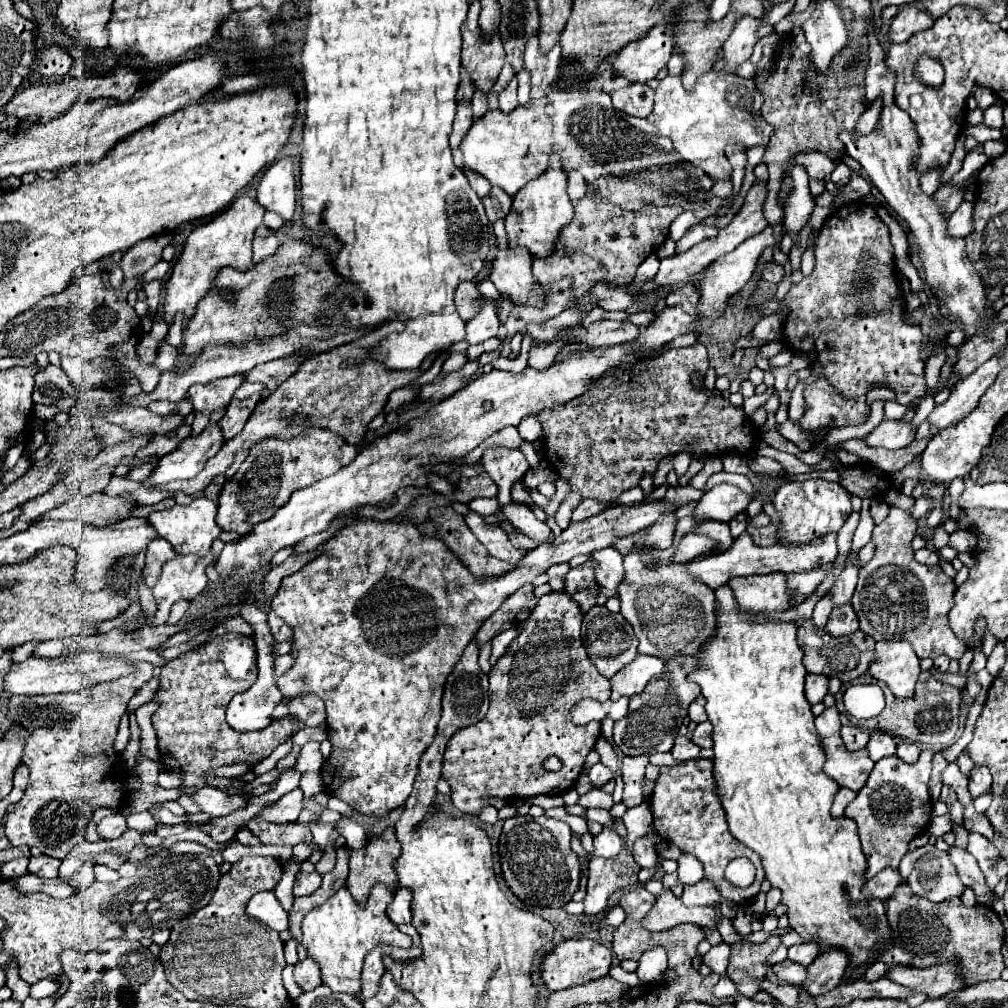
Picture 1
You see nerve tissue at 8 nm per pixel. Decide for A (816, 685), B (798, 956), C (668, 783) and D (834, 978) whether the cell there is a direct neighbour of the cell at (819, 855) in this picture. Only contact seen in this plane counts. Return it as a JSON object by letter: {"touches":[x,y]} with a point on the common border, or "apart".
{"A":{"touches":[804,691]},"B":{"touches":[816,942]},"C":{"touches":[727,822]},"D":{"touches":[844,950]}}

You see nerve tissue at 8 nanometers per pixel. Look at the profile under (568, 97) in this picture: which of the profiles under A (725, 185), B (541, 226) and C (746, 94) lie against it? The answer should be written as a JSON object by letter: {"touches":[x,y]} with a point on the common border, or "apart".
{"A":{"touches":[713,191]},"B":{"touches":[544,171]},"C":{"touches":[676,151]}}

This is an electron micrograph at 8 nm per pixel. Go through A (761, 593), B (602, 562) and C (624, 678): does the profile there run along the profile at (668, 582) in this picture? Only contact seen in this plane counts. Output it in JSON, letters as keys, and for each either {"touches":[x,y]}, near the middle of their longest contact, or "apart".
{"A":"apart","B":{"touches":[623,572]},"C":{"touches":[653,655]}}

